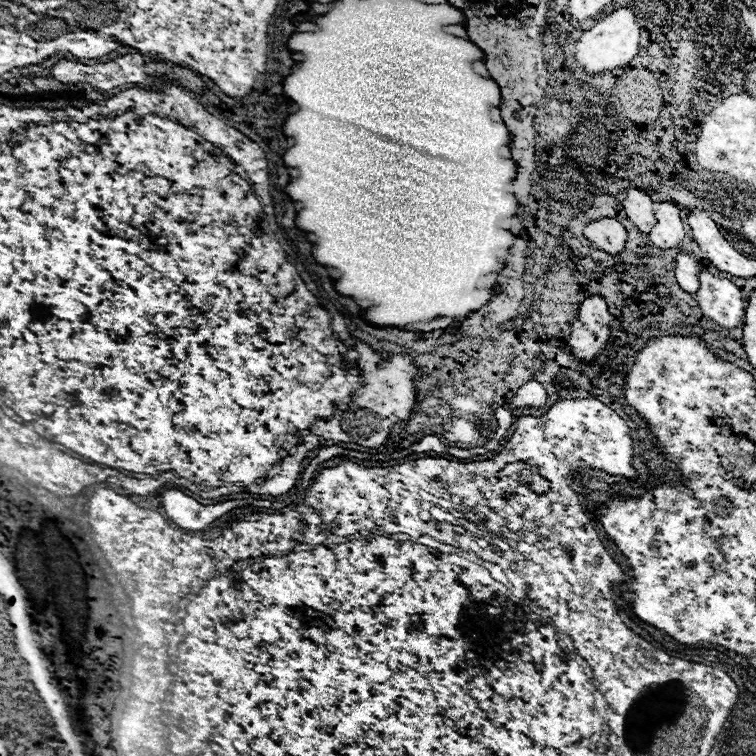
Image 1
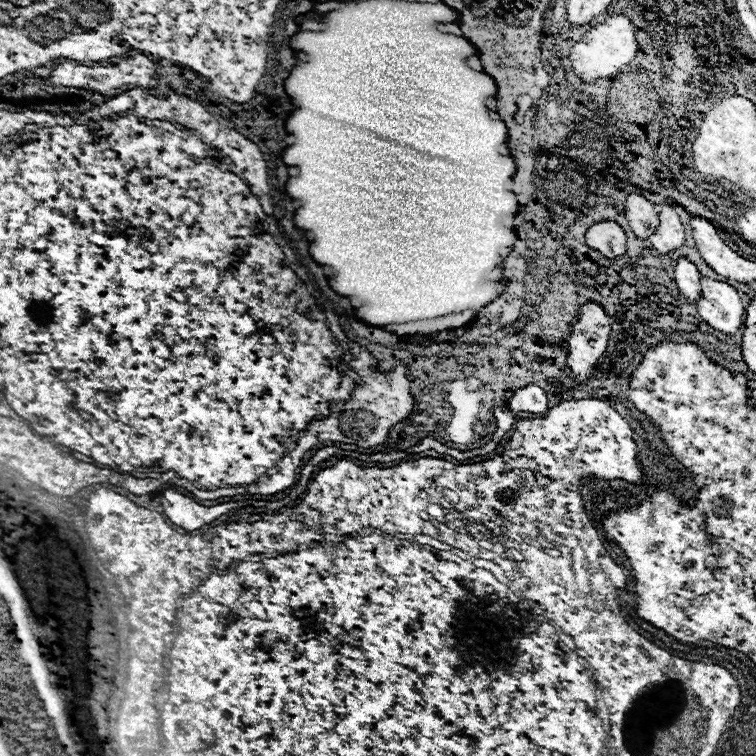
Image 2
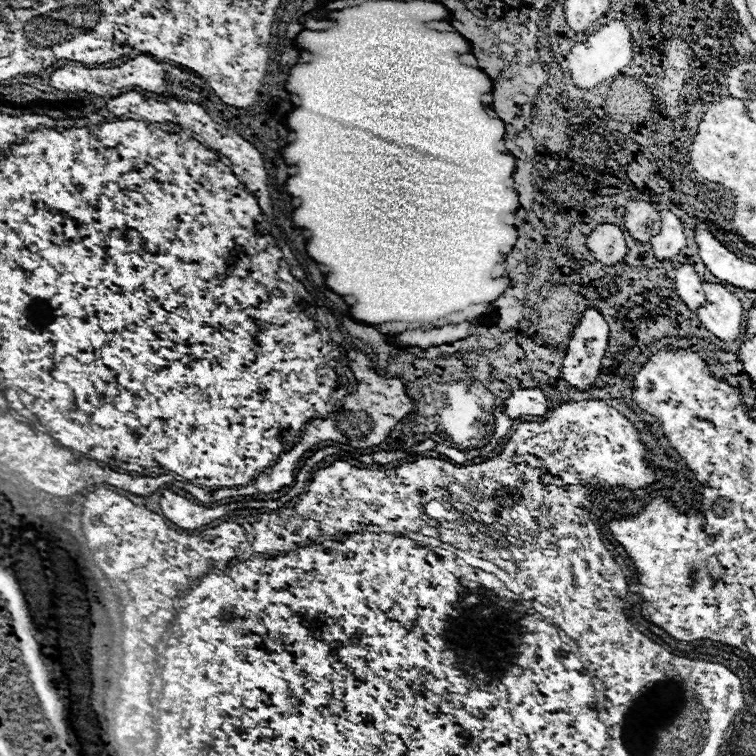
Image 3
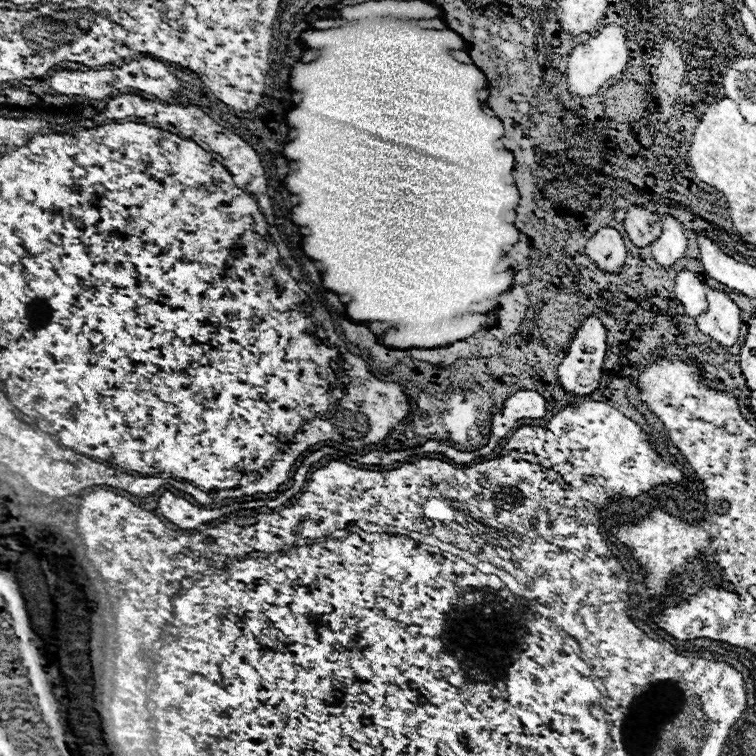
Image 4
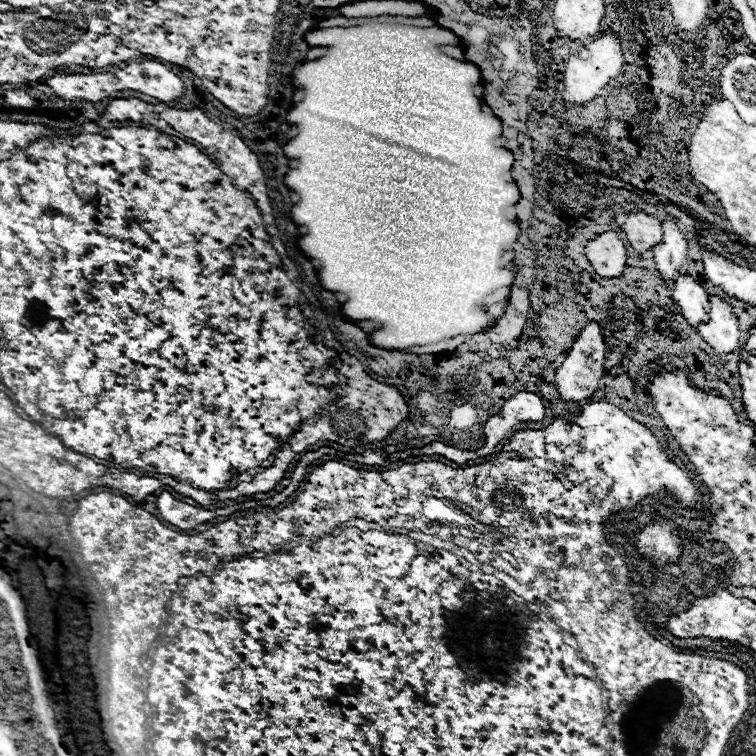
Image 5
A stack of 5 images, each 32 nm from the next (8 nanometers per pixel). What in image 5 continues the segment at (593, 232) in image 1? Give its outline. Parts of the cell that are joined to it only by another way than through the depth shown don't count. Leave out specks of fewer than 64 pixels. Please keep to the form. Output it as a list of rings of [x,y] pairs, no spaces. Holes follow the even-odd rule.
[[[616,232],[598,234],[586,244],[586,258],[600,276],[620,276],[626,266],[626,246]]]

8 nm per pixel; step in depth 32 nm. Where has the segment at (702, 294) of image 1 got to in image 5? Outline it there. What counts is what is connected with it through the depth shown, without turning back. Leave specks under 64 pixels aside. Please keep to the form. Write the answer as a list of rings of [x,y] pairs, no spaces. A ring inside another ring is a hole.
[[[708,294],[708,302],[708,324],[700,324],[698,332],[716,352],[732,352],[738,348],[738,318],[734,308],[720,294]]]

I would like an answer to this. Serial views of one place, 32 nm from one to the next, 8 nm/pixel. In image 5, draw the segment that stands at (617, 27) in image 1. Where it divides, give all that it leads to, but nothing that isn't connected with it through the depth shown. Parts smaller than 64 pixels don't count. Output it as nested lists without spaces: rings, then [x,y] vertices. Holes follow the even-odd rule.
[[[612,30],[600,32],[598,38],[592,38],[586,44],[578,46],[576,52],[568,58],[566,72],[564,72],[564,84],[566,84],[564,100],[576,102],[576,104],[592,100],[594,96],[600,94],[600,90],[604,88],[604,84],[610,78],[616,78],[622,72],[622,66],[624,66],[624,52],[622,52],[622,44],[618,40],[618,34],[614,34]]]

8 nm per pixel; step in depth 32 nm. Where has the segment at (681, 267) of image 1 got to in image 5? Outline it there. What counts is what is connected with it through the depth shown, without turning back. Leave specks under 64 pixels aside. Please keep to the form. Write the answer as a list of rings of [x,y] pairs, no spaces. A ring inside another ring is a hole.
[[[680,274],[676,278],[676,286],[674,286],[674,296],[672,298],[680,304],[684,318],[694,328],[698,328],[700,320],[708,318],[708,310],[710,310],[708,296],[706,296],[702,284],[696,278],[692,278],[690,274]]]

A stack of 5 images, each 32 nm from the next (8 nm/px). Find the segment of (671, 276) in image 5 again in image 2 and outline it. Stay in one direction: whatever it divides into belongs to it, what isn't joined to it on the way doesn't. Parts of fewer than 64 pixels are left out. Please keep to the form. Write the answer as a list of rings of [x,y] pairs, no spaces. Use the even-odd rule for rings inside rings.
[[[658,204],[658,220],[660,224],[656,226],[656,234],[652,234],[650,242],[662,254],[674,252],[684,244],[684,224],[676,210],[668,204]]]

